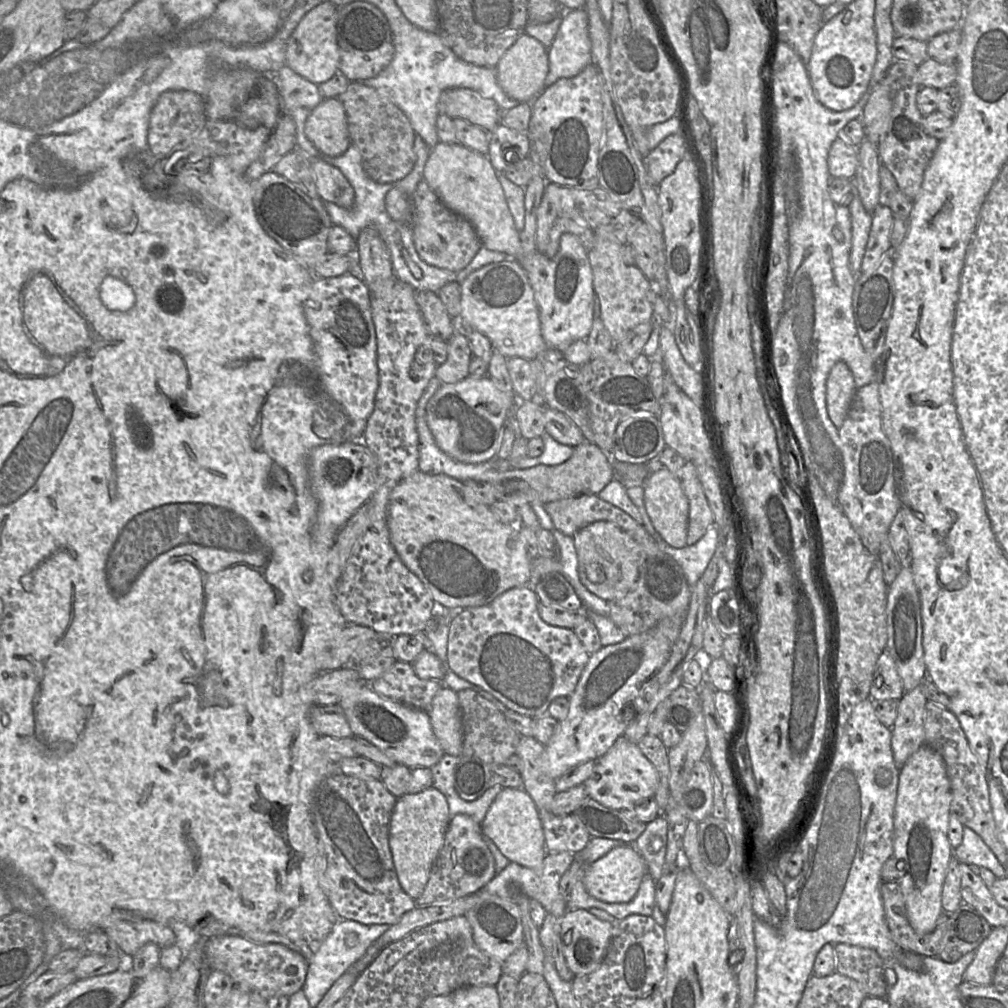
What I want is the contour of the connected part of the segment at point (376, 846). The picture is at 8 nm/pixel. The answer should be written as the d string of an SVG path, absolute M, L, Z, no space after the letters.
M339 770L325 778L314 792L312 827L321 845L323 862L320 882L338 919L392 926L416 907L415 900L402 889L398 881L389 847L390 820L396 802L397 797L389 792L381 779L347 776Z

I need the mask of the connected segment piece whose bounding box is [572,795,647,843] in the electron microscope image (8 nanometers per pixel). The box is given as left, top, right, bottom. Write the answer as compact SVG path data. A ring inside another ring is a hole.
M588 795L572 814L578 817L591 837L623 843L634 843L647 824L637 819L628 819L625 811L606 807Z

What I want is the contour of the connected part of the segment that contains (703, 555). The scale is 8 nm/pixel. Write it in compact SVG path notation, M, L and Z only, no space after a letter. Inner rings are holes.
M713 522L695 544L683 548L673 548L660 537L654 537L654 539L659 548L678 563L688 584L694 586L705 571L719 543L718 530L719 528Z

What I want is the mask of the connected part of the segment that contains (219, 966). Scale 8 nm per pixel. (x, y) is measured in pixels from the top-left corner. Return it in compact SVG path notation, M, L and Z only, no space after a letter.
M235 935L207 938L205 956L211 971L226 973L235 988L257 992L266 1000L280 995L290 997L302 989L309 968L303 955L282 944L257 943Z

